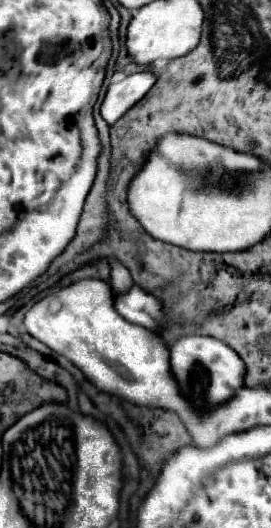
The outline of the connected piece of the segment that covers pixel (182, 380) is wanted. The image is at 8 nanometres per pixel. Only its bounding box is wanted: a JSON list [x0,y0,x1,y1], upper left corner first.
[170,336,246,412]

